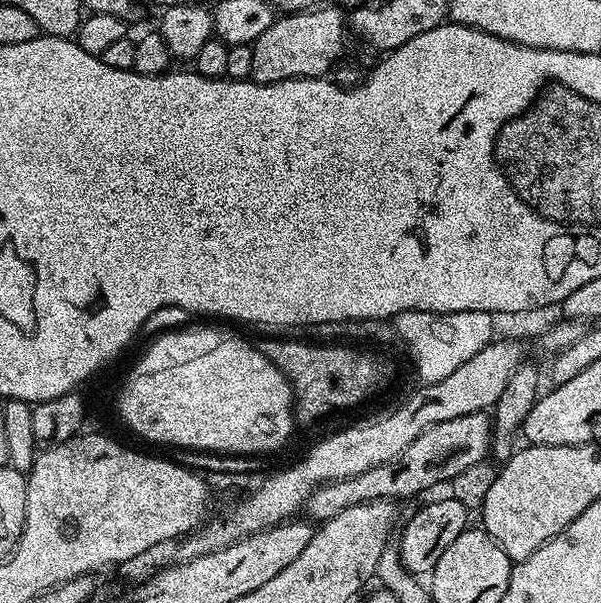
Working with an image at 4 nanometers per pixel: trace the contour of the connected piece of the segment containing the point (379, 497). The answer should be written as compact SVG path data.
M488 413L455 416L455 420L445 420L443 424L435 424L415 436L415 440L411 440L411 444L407 444L407 448L403 448L395 460L367 468L367 472L359 472L359 476L316 487L305 501L304 509L309 510L310 519L317 518L318 523L323 523L331 516L339 516L339 512L347 508L355 508L355 504L413 498L440 482L449 484L465 468L486 461L492 441L493 431Z

